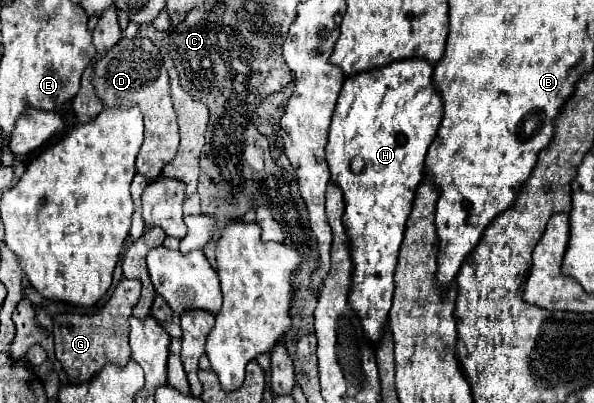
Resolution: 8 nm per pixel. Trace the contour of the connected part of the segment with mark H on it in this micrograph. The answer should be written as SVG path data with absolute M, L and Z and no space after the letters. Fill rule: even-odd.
M403 59L387 67L351 75L349 79L345 79L333 111L327 143L327 163L331 169L331 181L335 181L343 189L345 197L343 223L351 239L349 249L353 259L353 287L349 293L349 305L359 315L365 335L371 343L377 343L377 339L381 339L383 325L387 323L393 299L393 273L405 233L405 223L415 199L415 191L423 179L427 149L431 145L431 139L435 139L437 135L441 119L443 99L433 87L433 65L425 63L423 59ZM355 155L365 159L365 169L359 175L349 169L349 163Z

